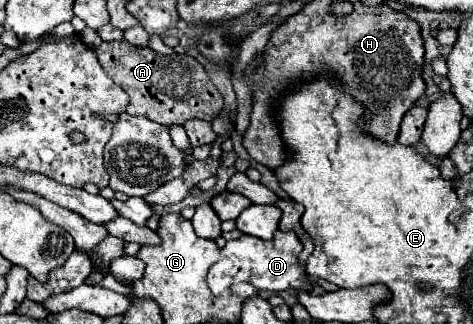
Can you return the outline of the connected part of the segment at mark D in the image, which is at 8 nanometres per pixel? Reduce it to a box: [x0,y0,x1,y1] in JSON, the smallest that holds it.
[208,231,313,295]

